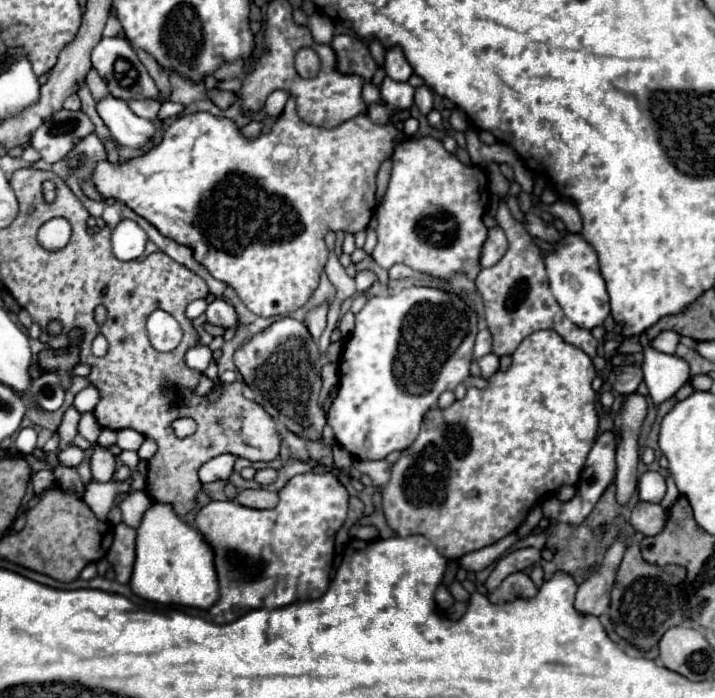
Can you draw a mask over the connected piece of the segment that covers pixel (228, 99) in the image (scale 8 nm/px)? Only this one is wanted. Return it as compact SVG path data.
M212 88L212 90L206 90L206 96L218 106L218 108L228 108L236 96L232 92L224 92L224 90L218 90L218 88Z

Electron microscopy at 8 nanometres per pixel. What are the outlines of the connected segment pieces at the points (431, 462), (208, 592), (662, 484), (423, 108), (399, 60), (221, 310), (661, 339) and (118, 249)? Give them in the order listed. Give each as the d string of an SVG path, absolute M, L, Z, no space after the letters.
M540 330L540 332L534 332L532 336L528 336L526 340L522 340L518 350L512 354L512 366L508 368L508 372L496 372L494 376L490 376L488 378L488 388L484 388L484 390L468 388L464 400L456 400L446 410L432 408L432 410L426 412L418 438L414 440L414 444L410 448L406 448L402 452L398 462L392 466L392 478L382 490L382 510L384 510L388 526L398 536L410 536L410 534L426 536L432 544L440 544L436 548L446 558L460 558L468 552L480 550L488 544L498 542L500 538L508 536L508 534L512 534L522 524L522 520L530 512L532 504L550 498L562 484L572 484L574 486L580 480L580 472L584 468L584 462L586 462L590 450L592 450L596 430L598 430L594 390L590 388L594 376L596 376L596 370L594 370L594 364L592 364L590 356L586 352L582 352L580 348L566 344L554 330Z
M152 504L136 530L136 562L130 588L144 600L208 610L218 600L214 556L202 534L182 522L168 504Z
M646 472L638 480L638 494L640 494L640 500L644 500L644 502L660 504L662 498L666 496L666 480L664 480L664 476L658 474L658 472Z
M426 84L416 88L416 106L422 114L428 114L432 110L432 90Z
M394 46L386 52L384 70L392 80L398 80L398 82L406 82L410 78L410 64L400 46Z
M216 298L212 304L208 304L206 320L208 320L208 324L222 326L226 330L238 330L242 326L236 308L222 298Z
M662 332L658 338L654 338L652 346L660 352L666 352L666 354L676 354L676 346L680 342L680 334L676 332Z
M122 220L114 230L112 230L112 250L118 260L136 260L142 256L144 246L146 246L146 234L144 230L132 222L132 220Z

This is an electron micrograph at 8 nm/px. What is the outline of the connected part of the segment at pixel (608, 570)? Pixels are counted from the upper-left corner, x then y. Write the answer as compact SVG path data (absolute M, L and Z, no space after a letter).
M624 540L614 542L614 546L606 552L606 558L604 558L600 570L592 578L588 578L584 584L578 586L574 608L582 616L588 616L588 614L590 616L602 616L604 612L608 612L610 590L614 586L616 568L624 556L624 550L626 550Z

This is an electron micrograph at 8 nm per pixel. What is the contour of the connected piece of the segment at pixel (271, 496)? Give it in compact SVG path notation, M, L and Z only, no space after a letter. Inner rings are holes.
M256 488L256 490L244 490L244 492L240 492L236 500L242 506L266 510L266 508L274 508L278 504L278 494L276 492L268 492L264 488Z

